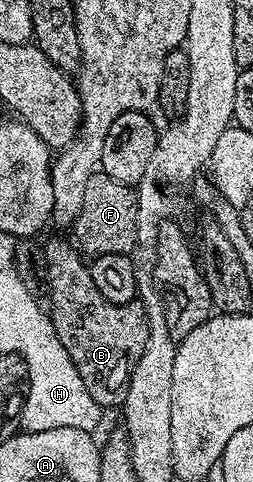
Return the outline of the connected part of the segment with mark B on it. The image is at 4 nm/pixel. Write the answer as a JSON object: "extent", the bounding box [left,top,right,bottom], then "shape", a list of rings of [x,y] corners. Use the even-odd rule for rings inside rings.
{"extent":[45,240,150,409],"shape":[[[63,240],[46,241],[45,244],[45,280],[47,276],[47,284],[51,287],[51,322],[89,394],[93,394],[95,401],[104,409],[114,404],[116,407],[122,405],[127,396],[127,384],[150,342],[147,310],[138,299],[128,304],[106,300],[101,290],[93,286],[88,261],[68,244]]]}

